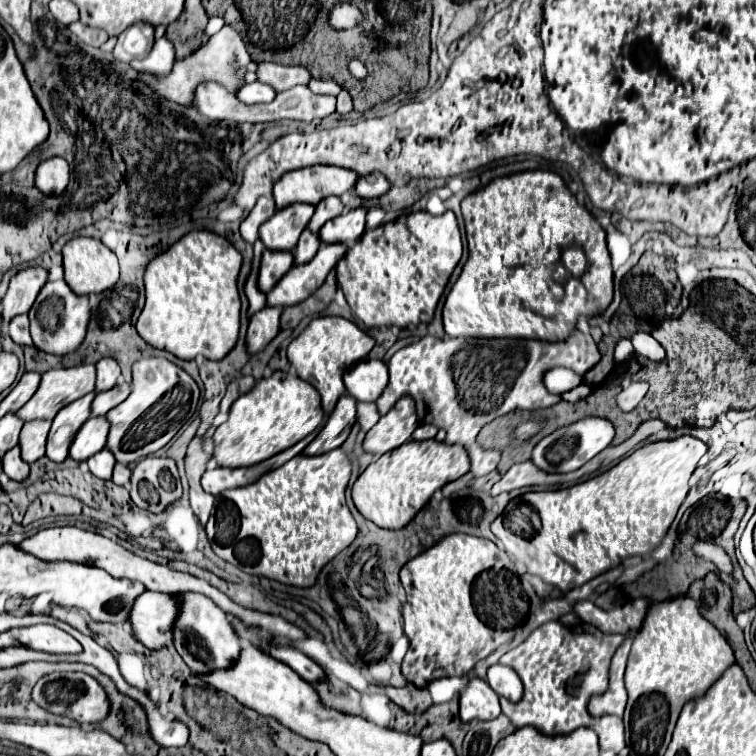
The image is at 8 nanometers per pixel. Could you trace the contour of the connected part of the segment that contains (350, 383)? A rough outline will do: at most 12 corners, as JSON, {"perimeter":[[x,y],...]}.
{"perimeter":[[364,359],[344,373],[346,391],[376,401],[388,385],[388,367]]}

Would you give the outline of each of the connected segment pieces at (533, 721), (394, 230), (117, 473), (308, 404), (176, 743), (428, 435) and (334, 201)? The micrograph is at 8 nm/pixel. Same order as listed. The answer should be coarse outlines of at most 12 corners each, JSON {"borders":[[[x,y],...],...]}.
{"borders":[[[544,623],[502,655],[524,683],[500,701],[546,735],[590,727],[626,747],[618,717],[592,717],[610,659],[632,635]],[[456,215],[368,229],[336,277],[366,327],[432,321]],[[116,463],[112,481],[130,487],[130,467]],[[286,371],[260,379],[214,431],[220,467],[250,467],[324,419]],[[186,723],[150,727],[162,747],[184,747],[190,739]],[[422,423],[414,431],[412,439],[424,441],[438,433],[432,423]],[[326,197],[316,205],[308,231],[318,233],[326,221],[342,215],[338,197]]]}

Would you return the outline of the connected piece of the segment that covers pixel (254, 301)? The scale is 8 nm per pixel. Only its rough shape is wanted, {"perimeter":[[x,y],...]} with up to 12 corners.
{"perimeter":[[258,263],[246,279],[244,293],[250,303],[248,319],[266,305],[266,295],[256,287]]}

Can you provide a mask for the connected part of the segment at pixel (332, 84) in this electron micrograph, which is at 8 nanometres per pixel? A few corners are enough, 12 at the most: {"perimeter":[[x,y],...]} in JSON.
{"perimeter":[[312,79],[308,87],[316,95],[338,95],[342,87],[336,81]]}

